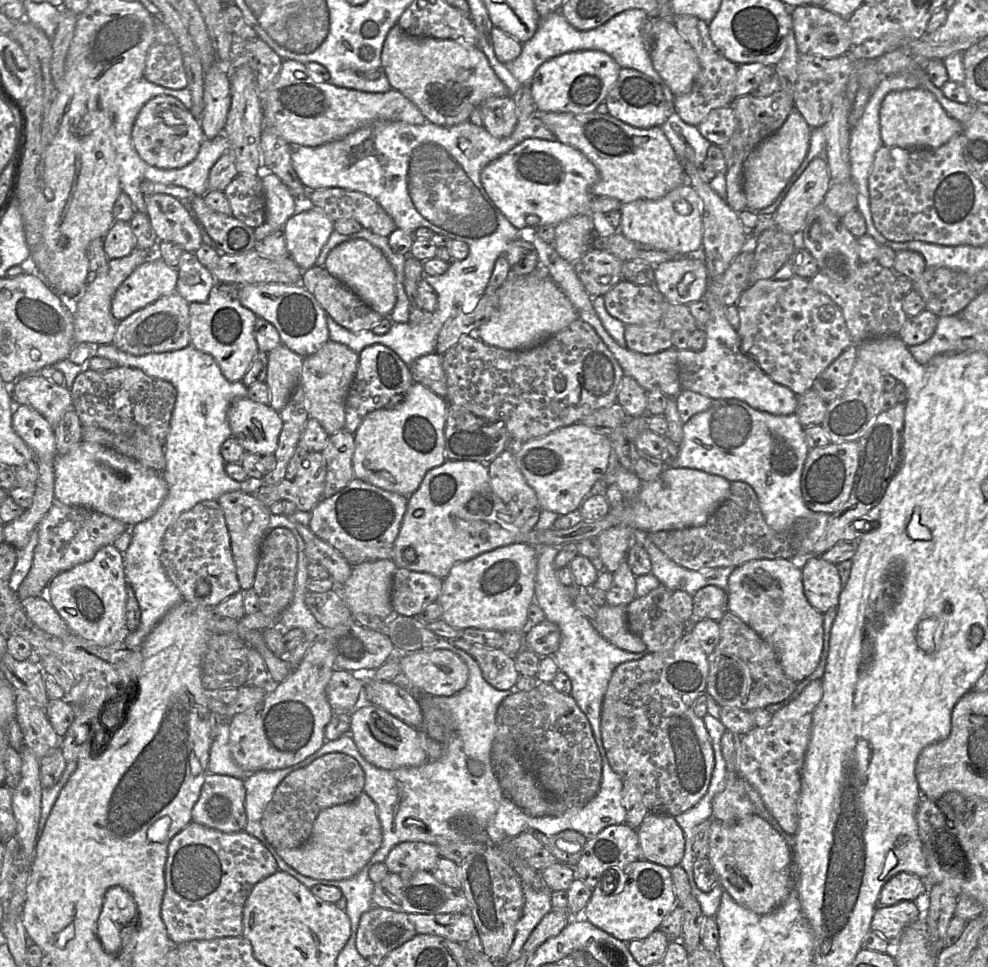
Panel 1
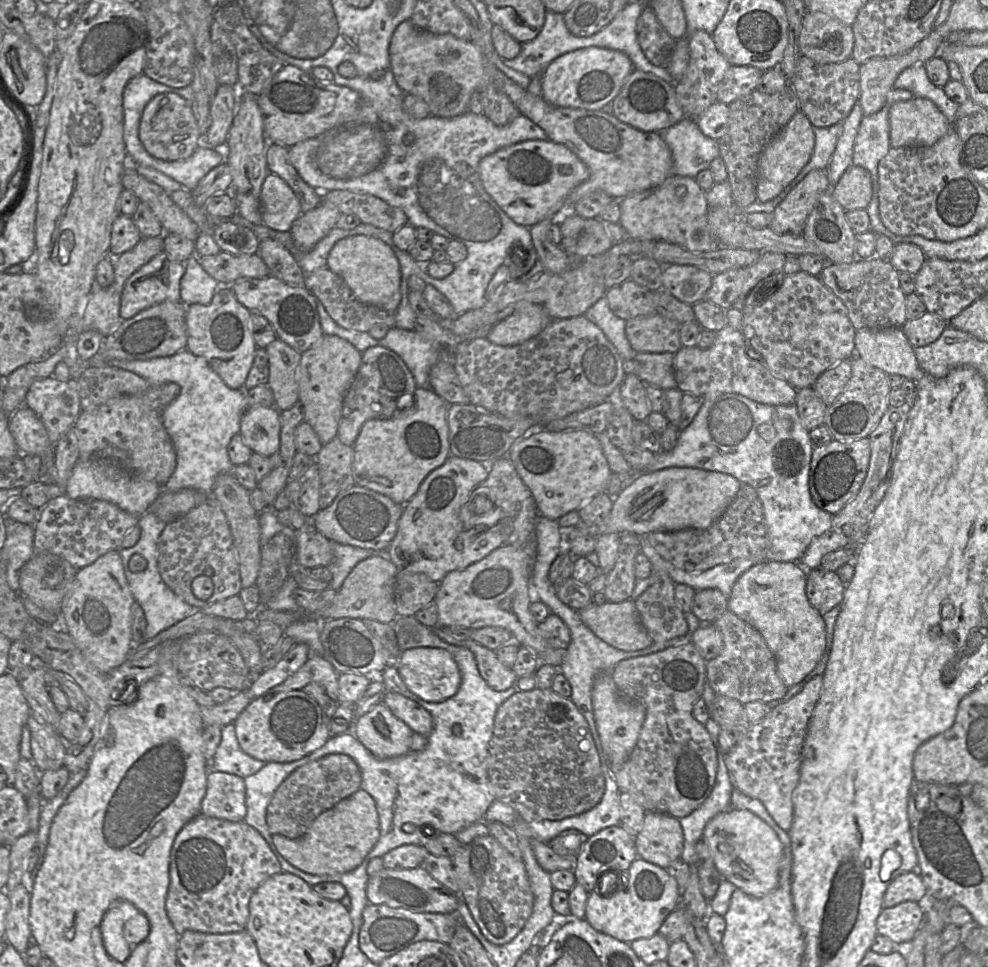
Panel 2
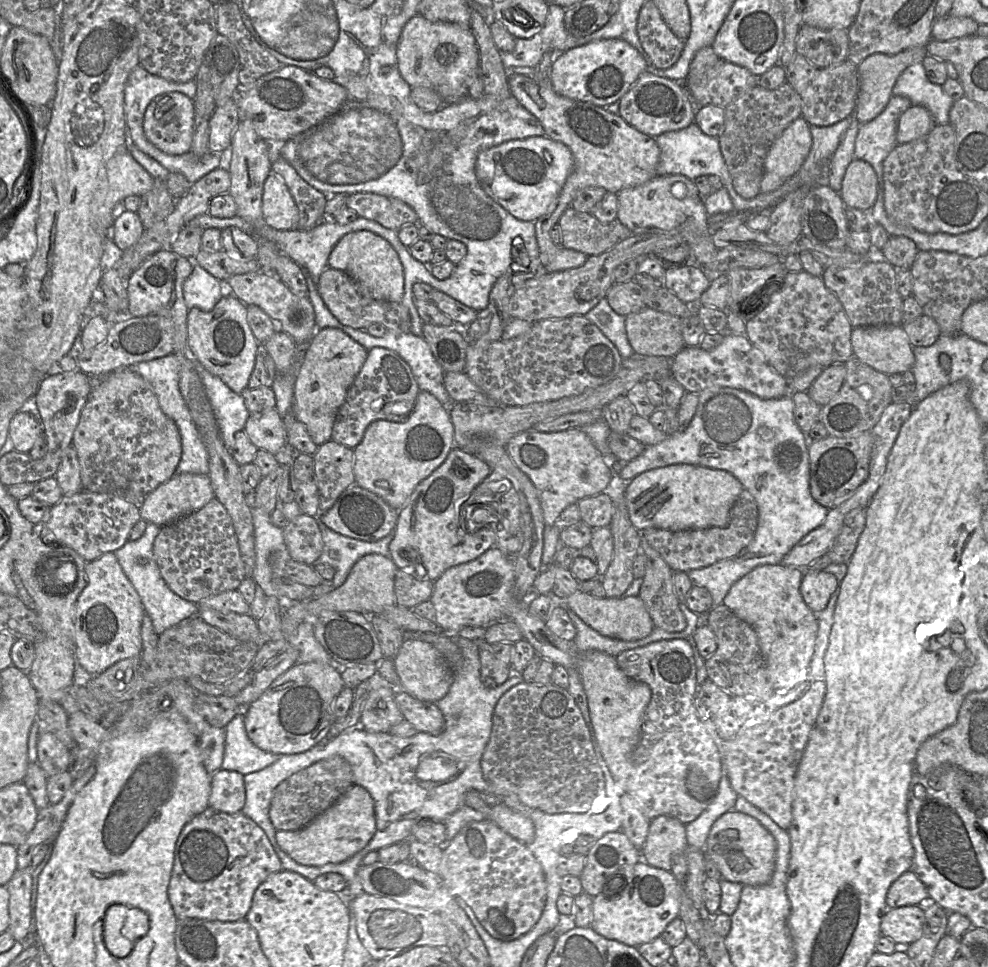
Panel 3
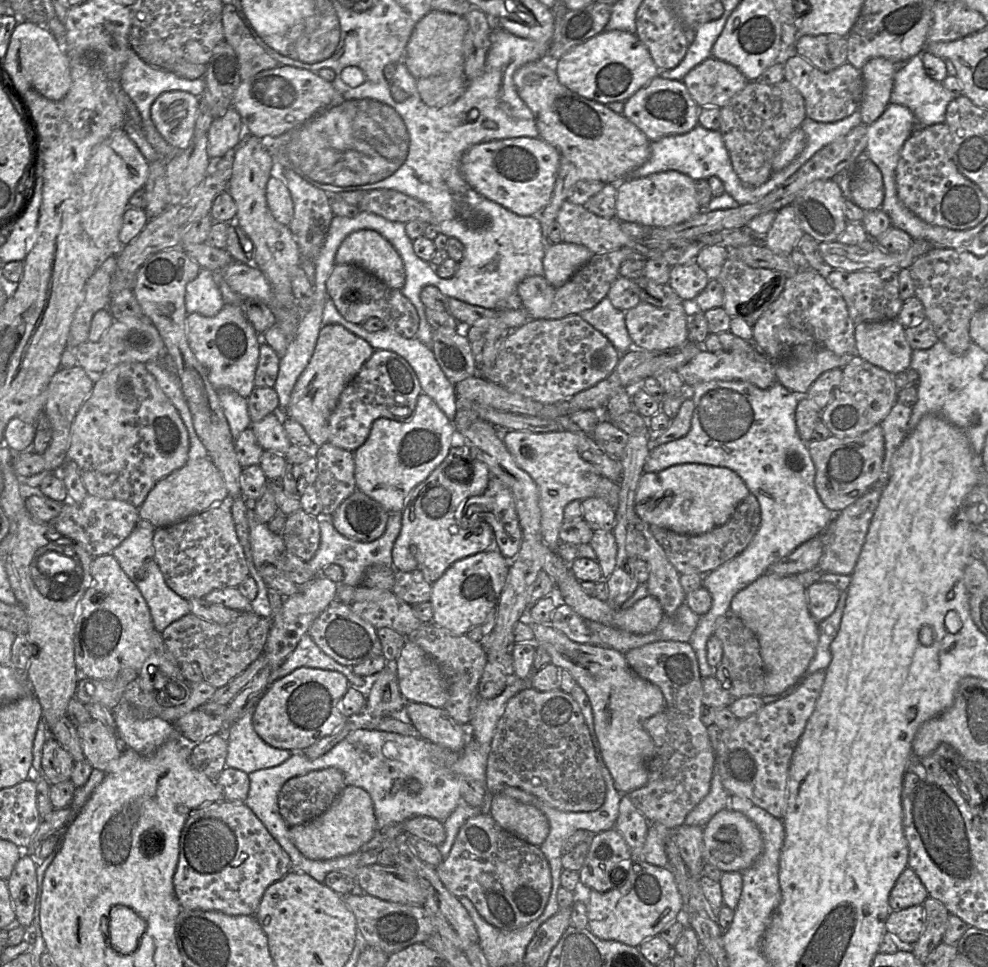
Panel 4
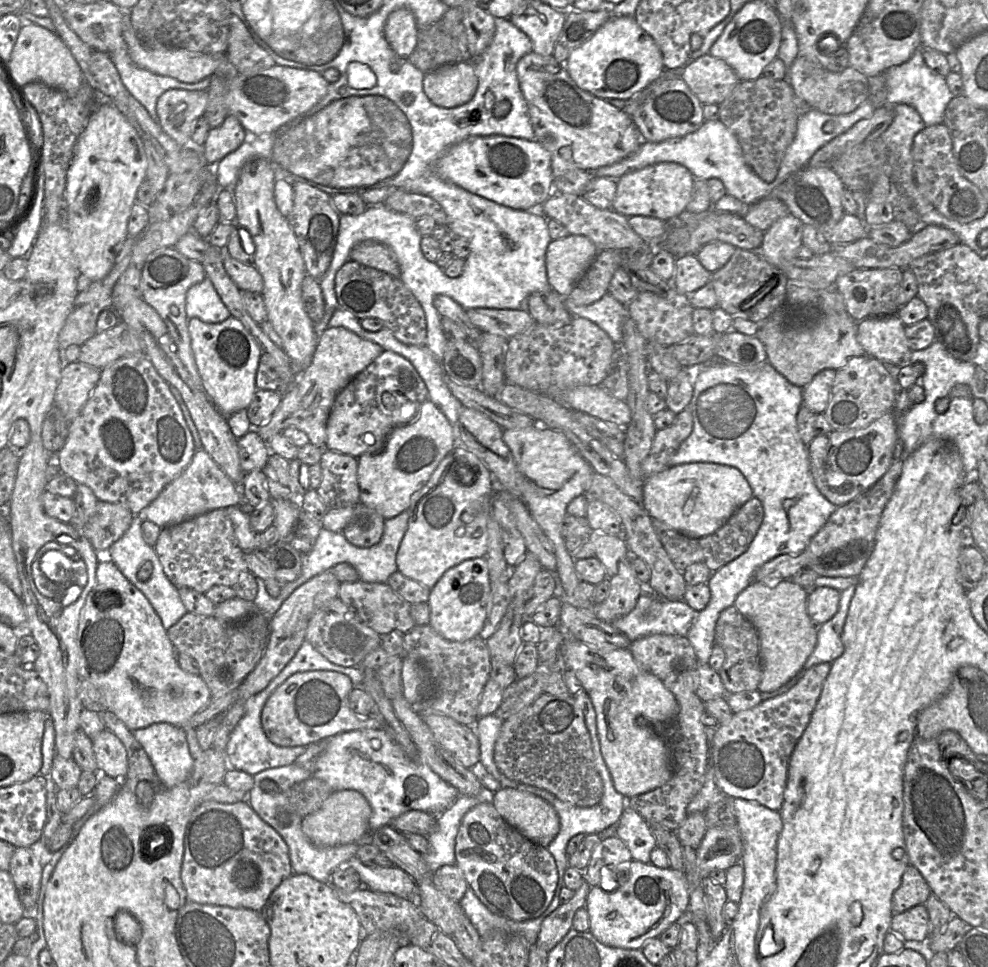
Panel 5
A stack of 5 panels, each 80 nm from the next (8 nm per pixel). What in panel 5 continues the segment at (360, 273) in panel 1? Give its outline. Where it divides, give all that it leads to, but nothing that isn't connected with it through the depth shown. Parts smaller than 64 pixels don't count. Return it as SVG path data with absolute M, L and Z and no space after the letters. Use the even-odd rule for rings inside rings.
M367 240L359 243L351 250L349 259L397 278L401 276L395 253L388 246L377 241Z

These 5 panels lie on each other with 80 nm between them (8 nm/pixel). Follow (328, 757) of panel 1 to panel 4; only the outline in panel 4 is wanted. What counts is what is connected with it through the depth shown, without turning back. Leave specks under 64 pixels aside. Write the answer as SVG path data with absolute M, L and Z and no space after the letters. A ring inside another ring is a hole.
M335 767L290 778L278 794L279 812L289 827L304 824L324 813L346 786L343 772Z

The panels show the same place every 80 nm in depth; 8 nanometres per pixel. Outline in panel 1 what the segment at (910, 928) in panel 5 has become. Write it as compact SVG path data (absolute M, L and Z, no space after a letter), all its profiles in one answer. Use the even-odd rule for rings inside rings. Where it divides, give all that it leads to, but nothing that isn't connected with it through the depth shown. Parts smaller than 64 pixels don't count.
M913 901L892 906L878 906L871 921L871 930L888 941L897 941L904 929L918 920L919 910Z

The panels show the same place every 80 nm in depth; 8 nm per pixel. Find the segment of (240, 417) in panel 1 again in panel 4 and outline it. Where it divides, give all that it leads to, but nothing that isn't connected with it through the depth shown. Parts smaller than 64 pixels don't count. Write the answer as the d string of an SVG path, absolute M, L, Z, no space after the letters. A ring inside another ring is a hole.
M271 413L258 422L252 422L250 428L263 450L284 455L290 448L292 444L283 427L283 421L284 416Z

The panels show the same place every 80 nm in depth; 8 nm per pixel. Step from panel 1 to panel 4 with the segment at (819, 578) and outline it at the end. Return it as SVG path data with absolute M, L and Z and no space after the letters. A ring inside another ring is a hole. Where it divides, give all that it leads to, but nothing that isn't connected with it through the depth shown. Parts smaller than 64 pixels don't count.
M817 581L806 588L810 612L817 622L822 622L834 612L840 593L830 582Z

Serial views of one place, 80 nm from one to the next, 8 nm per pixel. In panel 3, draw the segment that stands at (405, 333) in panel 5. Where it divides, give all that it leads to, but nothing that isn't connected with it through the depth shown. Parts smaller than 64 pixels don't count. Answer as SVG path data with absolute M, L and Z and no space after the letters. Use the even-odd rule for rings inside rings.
M328 266L319 277L316 285L325 305L341 324L365 330L372 323L381 323L388 331L410 332L409 310L401 302L389 302L362 296L358 292L355 282L346 272Z

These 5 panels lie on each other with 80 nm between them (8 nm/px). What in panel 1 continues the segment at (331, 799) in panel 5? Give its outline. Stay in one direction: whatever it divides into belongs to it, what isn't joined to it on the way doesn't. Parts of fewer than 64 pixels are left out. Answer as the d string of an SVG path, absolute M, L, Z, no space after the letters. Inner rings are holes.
M363 792L354 801L320 812L309 840L298 848L275 849L288 866L299 874L329 881L356 876L382 844L382 828L374 801Z

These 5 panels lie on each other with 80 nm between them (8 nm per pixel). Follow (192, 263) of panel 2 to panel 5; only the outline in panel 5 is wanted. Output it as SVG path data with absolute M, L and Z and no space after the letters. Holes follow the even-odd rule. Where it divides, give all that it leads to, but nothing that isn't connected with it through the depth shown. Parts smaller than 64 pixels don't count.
M208 277L188 289L186 313L189 319L196 317L207 323L219 323L231 316Z

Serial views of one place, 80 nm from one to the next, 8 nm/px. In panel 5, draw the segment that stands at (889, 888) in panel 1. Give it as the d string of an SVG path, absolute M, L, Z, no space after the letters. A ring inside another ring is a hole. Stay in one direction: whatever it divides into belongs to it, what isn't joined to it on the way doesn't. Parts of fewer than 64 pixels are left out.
M910 864L902 876L899 888L893 894L893 914L899 914L914 906L925 904L931 892L922 874Z

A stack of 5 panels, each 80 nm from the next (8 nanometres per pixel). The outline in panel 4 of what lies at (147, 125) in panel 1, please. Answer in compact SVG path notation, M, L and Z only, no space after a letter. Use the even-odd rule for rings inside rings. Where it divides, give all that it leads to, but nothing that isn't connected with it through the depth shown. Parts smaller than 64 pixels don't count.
M185 91L162 93L151 105L151 120L163 139L177 151L190 145L194 133L199 97Z

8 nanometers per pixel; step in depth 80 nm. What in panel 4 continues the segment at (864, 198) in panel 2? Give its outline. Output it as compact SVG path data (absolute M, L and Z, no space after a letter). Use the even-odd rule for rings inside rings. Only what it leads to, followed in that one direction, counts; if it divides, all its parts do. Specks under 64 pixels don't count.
M868 157L859 158L852 168L848 193L854 204L866 212L881 208L884 200L882 173Z

